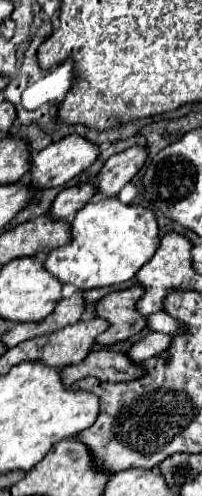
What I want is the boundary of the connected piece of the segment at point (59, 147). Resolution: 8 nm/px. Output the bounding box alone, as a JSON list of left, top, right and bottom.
[25,135,99,189]

